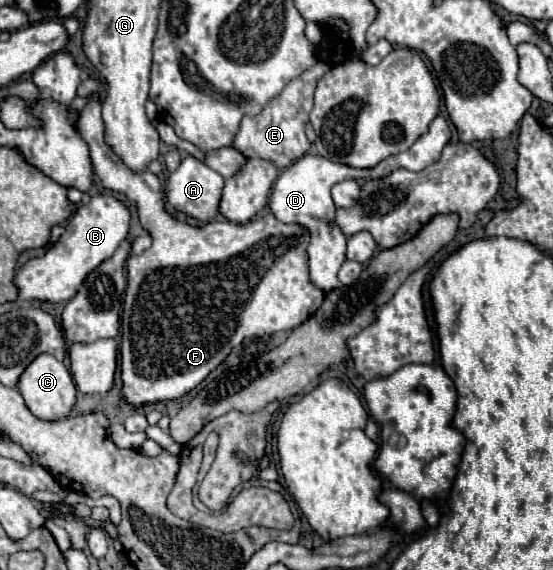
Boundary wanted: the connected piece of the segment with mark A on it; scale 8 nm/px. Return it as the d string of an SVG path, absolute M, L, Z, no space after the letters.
M187 155L181 165L177 167L177 171L171 173L169 181L167 181L167 203L171 207L175 207L177 211L183 211L199 221L211 221L217 215L219 209L219 201L221 201L221 191L223 191L223 177L209 169L207 165L203 165L199 159Z

